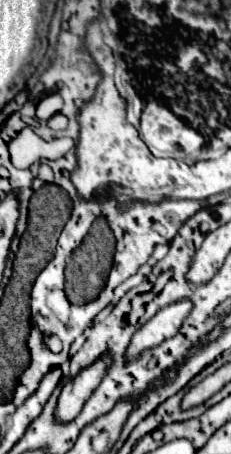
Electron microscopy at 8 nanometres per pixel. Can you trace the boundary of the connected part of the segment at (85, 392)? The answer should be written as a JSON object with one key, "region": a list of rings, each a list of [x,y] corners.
{"region":[[[106,355],[100,361],[96,361],[96,365],[90,365],[88,369],[80,371],[78,377],[74,377],[72,381],[68,381],[62,387],[62,393],[60,393],[58,405],[56,405],[56,413],[54,413],[54,419],[58,423],[70,423],[78,417],[86,399],[100,385],[108,365],[110,365],[110,357]]]}

